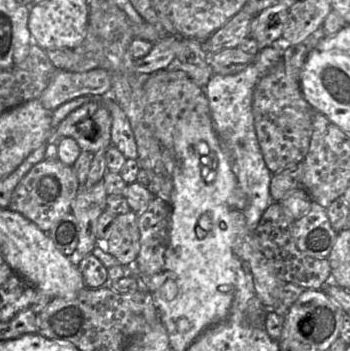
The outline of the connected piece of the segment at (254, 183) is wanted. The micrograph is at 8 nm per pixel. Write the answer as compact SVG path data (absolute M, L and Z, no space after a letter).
M272 47L261 48L254 61L235 75L214 74L203 88L208 100L214 129L223 148L229 153L233 171L242 192L247 198L244 216L248 229L254 233L269 205L274 203L270 195L273 173L268 169L259 146L253 114L253 93L261 78L283 59L283 52Z

